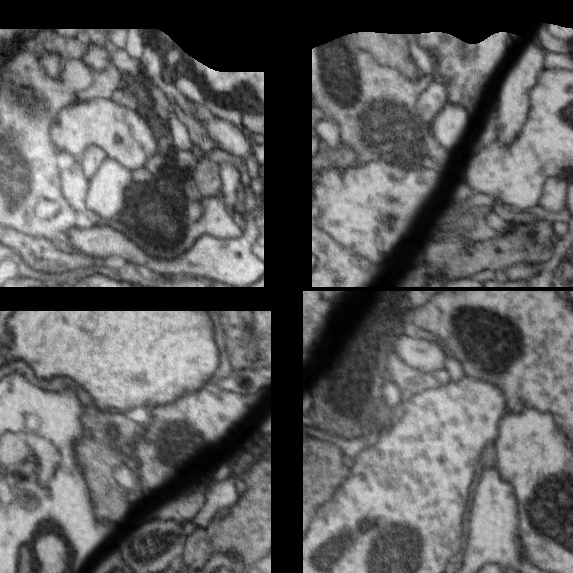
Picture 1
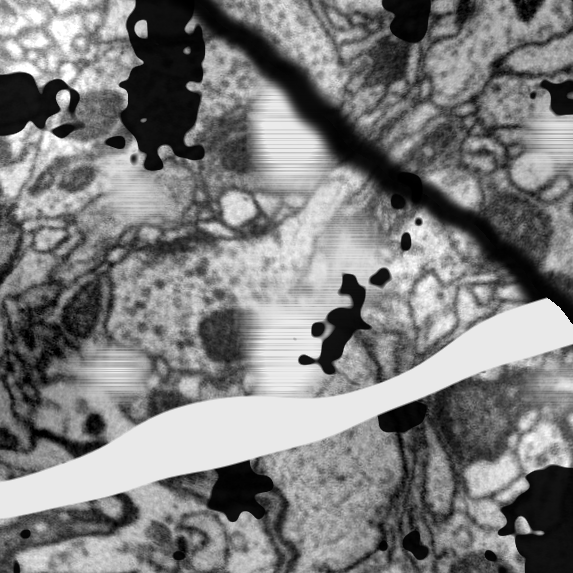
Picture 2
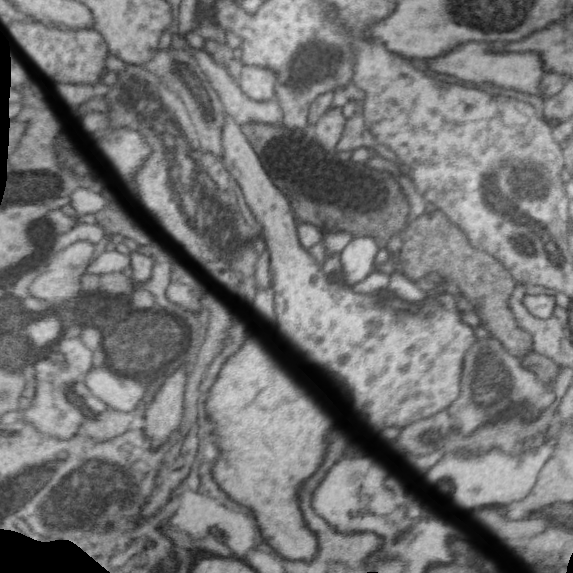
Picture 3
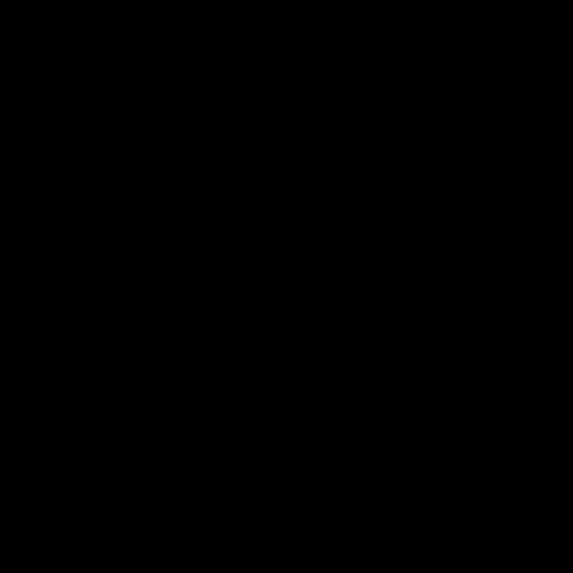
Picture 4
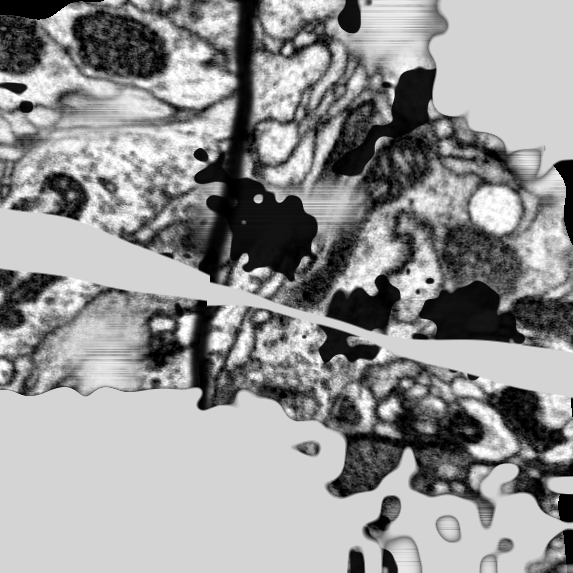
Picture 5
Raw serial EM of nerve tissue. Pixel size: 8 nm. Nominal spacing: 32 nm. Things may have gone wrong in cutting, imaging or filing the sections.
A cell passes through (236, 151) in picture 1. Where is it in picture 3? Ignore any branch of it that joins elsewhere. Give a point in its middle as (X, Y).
(59, 280)

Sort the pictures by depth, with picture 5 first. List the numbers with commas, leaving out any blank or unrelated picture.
5, 3, 2, 1

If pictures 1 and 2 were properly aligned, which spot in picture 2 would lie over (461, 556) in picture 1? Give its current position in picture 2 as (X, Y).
(104, 47)

